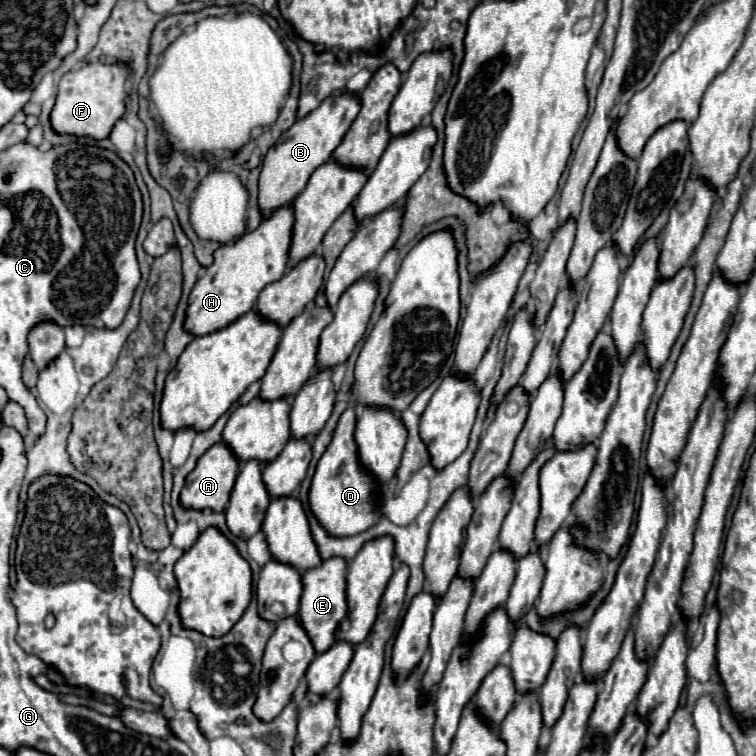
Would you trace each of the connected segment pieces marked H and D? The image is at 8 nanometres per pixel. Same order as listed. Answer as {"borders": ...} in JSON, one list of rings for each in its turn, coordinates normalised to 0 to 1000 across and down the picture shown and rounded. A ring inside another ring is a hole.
{"borders":[[[[389,270],[370,272],[347,296],[315,315],[307,325],[291,325],[283,339],[283,349],[267,360],[262,373],[257,376],[249,394],[249,413],[243,434],[259,444],[278,442],[302,431],[325,410],[333,410],[341,399],[341,389],[352,376],[373,368],[384,347],[384,323],[386,323],[386,302],[389,302]]],[[[460,537],[447,556],[439,585],[418,616],[410,646],[410,672],[423,693],[439,709],[468,709],[487,701],[505,685],[505,651],[503,638],[476,614],[474,590],[468,585],[471,537]]]]}

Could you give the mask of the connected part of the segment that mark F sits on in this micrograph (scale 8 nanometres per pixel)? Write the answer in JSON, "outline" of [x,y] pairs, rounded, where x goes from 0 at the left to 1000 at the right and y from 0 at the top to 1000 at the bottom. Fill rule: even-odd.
{"outline":[[[122,82],[108,87],[106,93],[95,93],[82,101],[77,130],[69,146],[69,167],[79,177],[101,177],[101,180],[119,180],[135,185],[146,177],[153,159],[161,156],[167,146],[167,119],[164,111],[172,103],[172,87],[167,82]]]}

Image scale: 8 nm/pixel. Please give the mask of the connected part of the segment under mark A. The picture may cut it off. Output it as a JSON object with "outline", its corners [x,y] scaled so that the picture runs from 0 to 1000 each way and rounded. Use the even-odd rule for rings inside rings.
{"outline":[[[296,585],[283,587],[280,593],[275,593],[265,603],[259,619],[249,627],[246,643],[238,653],[238,667],[243,672],[259,672],[259,675],[270,675],[270,672],[278,672],[278,675],[286,675],[286,677],[296,675],[302,669],[304,651],[307,651],[312,630],[315,630],[315,619],[317,619],[317,611],[310,603],[310,598]]]}

